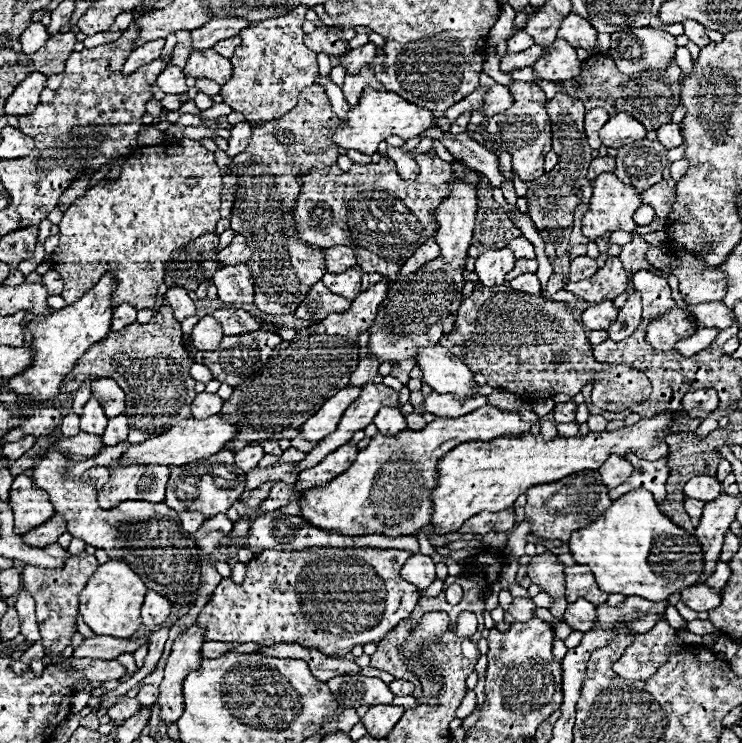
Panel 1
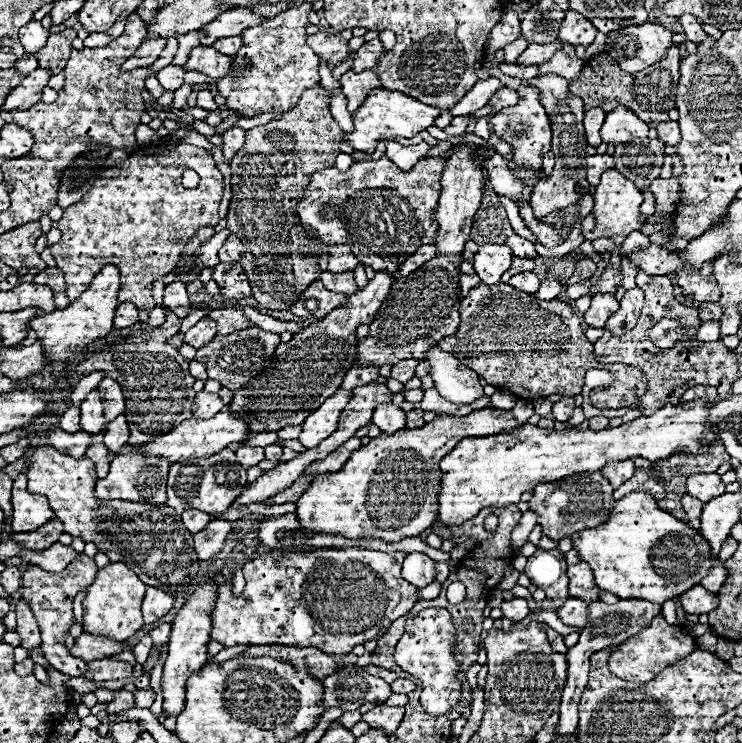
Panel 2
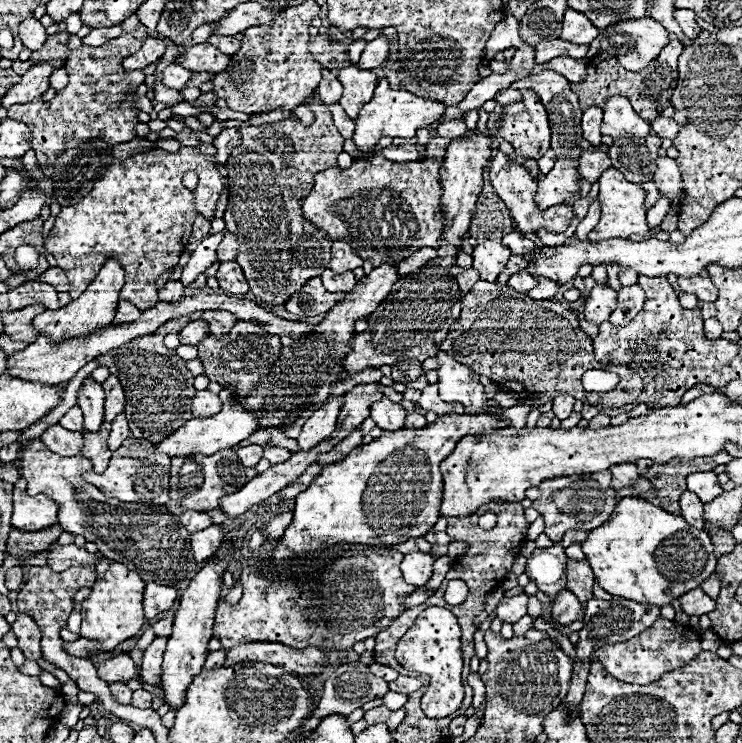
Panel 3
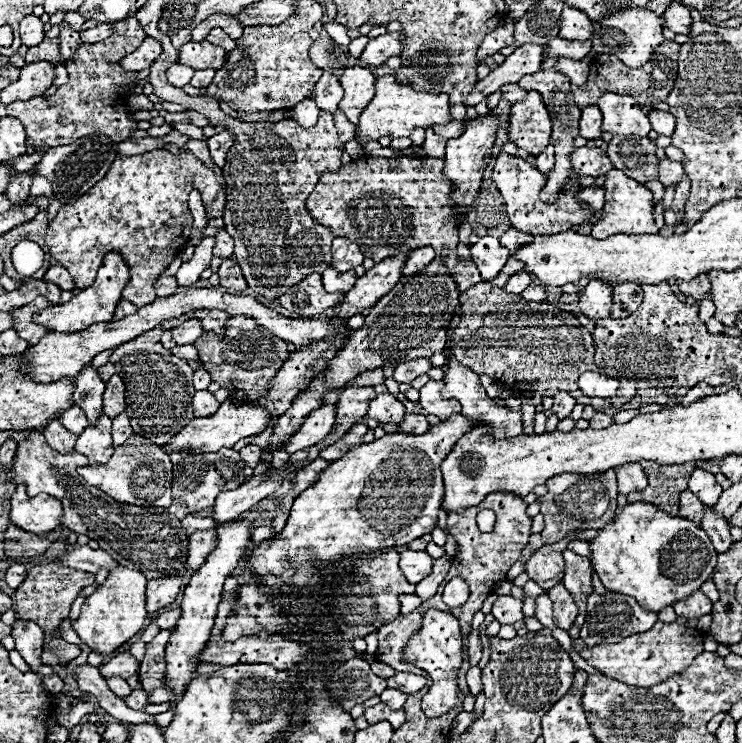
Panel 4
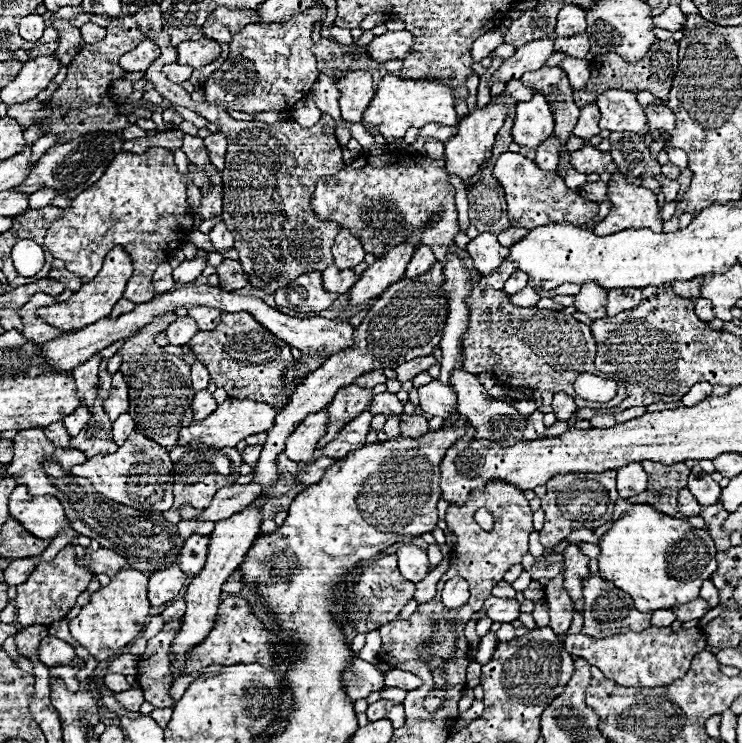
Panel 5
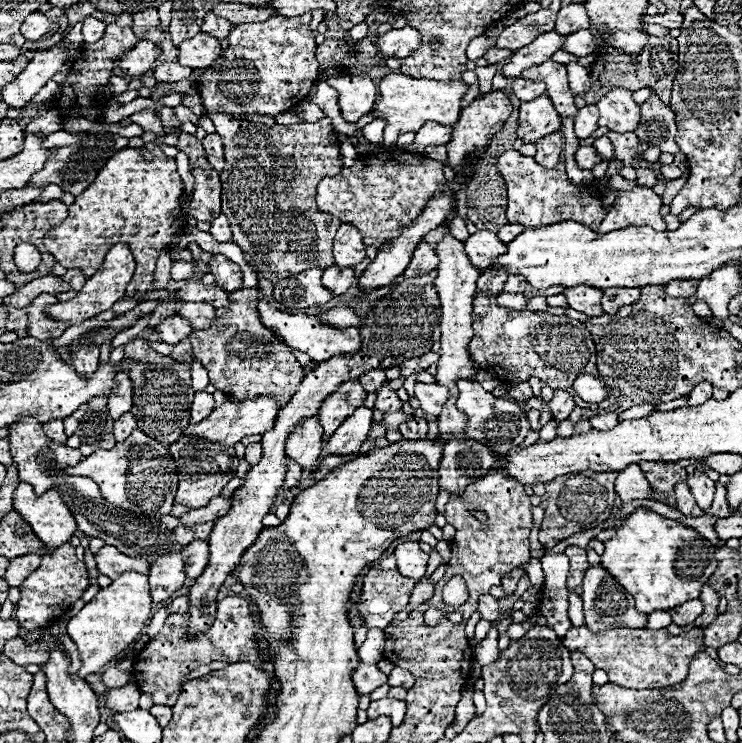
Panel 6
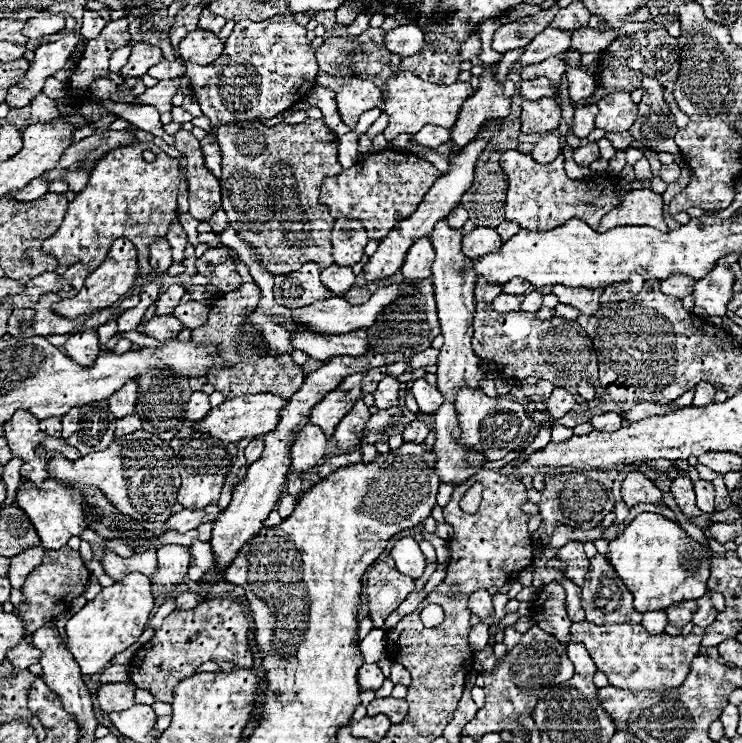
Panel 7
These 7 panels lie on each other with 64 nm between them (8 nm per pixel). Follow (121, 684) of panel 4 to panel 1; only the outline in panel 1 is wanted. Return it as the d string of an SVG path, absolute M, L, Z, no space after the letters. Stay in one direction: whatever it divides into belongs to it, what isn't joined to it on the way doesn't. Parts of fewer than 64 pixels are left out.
M128 698L120 704L114 704L112 708L108 708L108 716L110 720L120 726L120 722L126 722L128 718L132 718L136 712L140 710L140 702L136 702L136 698Z

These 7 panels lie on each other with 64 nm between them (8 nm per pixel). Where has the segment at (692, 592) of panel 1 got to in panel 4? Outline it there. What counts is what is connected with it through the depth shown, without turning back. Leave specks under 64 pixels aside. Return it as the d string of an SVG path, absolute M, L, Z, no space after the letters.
M696 590L696 594L680 600L674 604L674 610L678 616L686 616L686 618L700 618L704 614L712 612L712 602L710 598L706 598L700 590Z

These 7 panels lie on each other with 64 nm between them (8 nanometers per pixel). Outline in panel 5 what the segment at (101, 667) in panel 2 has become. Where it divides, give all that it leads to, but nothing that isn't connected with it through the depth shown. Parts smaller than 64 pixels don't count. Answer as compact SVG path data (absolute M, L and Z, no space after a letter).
M122 654L116 660L112 660L106 666L106 672L114 672L114 674L124 674L124 676L136 676L136 662L138 656L132 654Z

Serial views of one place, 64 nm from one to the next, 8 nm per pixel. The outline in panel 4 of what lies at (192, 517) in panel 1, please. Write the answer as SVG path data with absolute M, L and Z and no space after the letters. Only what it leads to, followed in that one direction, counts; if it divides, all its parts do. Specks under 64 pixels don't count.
M186 514L186 516L182 518L182 526L184 526L184 530L186 530L188 534L194 534L194 532L198 532L198 530L216 528L218 522L212 520L212 518L200 518L200 516L196 516L196 514Z

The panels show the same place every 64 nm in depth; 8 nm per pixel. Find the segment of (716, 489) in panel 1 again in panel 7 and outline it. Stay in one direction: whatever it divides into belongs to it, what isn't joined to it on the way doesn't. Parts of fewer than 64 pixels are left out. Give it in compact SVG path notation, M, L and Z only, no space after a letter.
M696 480L694 484L694 492L696 492L696 506L702 512L712 512L714 510L714 486L708 480Z

